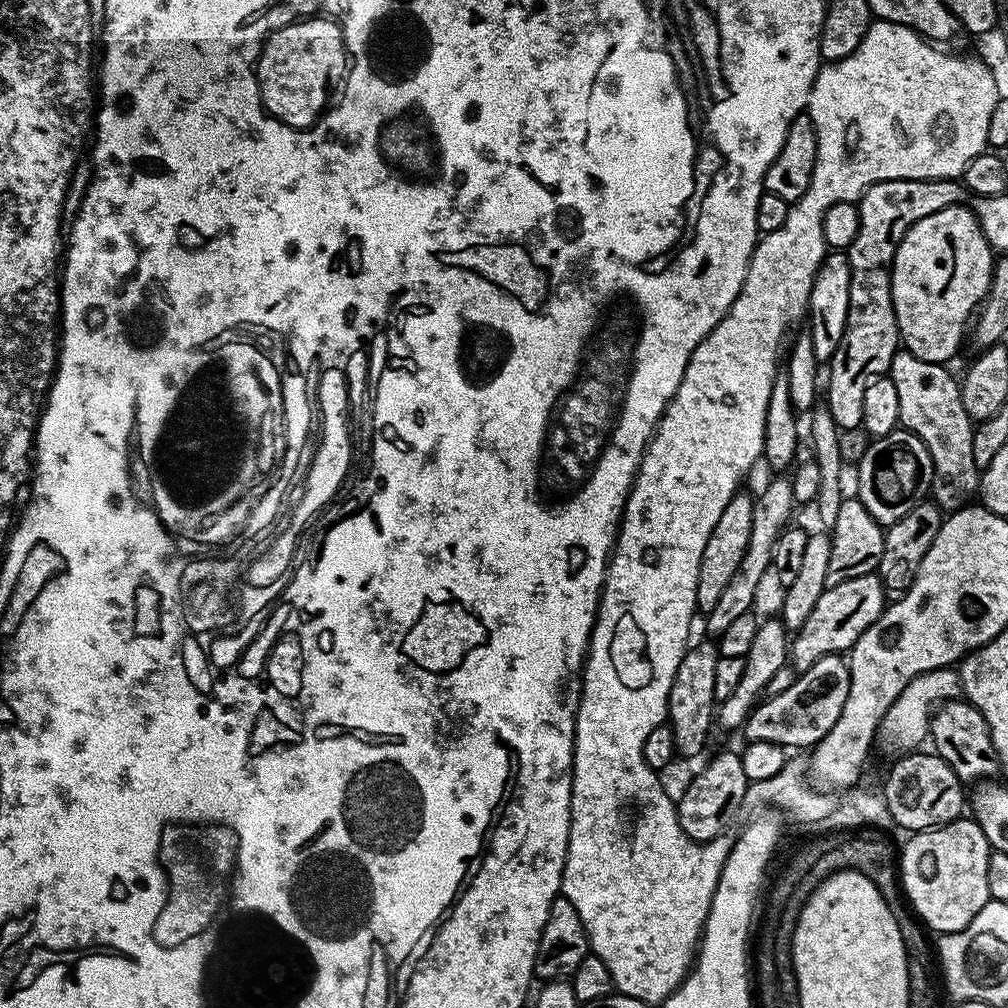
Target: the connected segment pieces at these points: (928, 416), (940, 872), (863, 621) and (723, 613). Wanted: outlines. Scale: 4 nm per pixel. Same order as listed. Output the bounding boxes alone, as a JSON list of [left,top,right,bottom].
[[890,350,980,514],[898,818,990,934],[790,574,886,673],[706,479,797,638]]

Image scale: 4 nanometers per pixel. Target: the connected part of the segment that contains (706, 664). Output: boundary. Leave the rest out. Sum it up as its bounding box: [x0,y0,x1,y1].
[667,638,720,757]

